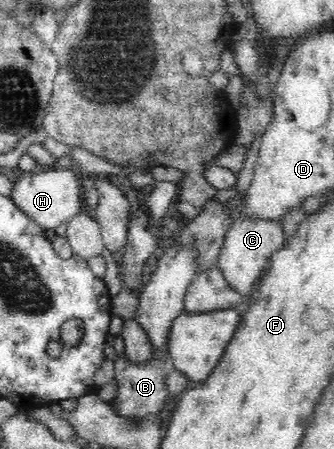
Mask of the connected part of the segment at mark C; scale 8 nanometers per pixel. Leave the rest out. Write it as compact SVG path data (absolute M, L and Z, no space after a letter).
M240 214L226 229L219 253L218 267L226 281L243 296L251 295L255 281L269 267L269 260L275 251L279 251L285 241L284 227L279 220L267 220Z

